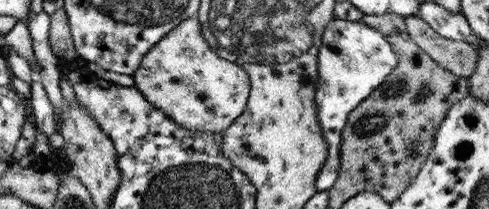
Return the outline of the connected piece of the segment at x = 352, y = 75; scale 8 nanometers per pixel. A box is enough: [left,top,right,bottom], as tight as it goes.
[315,18,400,192]

